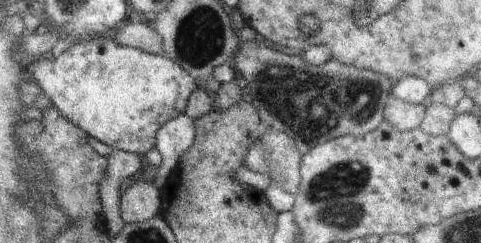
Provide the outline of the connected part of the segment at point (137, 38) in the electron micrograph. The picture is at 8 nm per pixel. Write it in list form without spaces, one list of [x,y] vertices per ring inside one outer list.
[[[145,20],[141,23],[129,23],[129,25],[118,31],[114,40],[148,54],[162,54],[163,52],[161,36],[156,30],[148,27]]]

